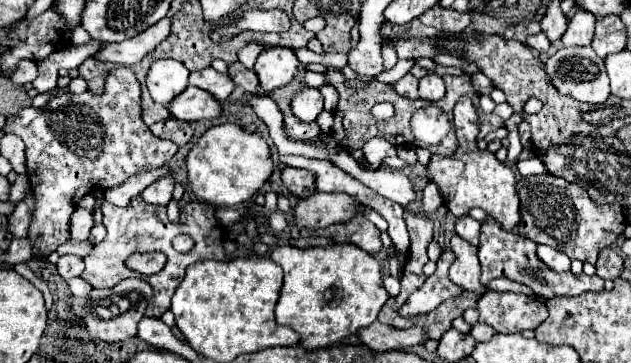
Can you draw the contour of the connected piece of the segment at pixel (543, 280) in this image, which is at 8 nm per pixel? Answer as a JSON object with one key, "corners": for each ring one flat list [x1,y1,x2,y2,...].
{"corners":[[489,216,487,222,481,228,481,244,479,244,479,262,481,262,481,282,489,284,493,278,509,278,515,282,523,282,533,290,537,298,551,300,559,296,579,296,583,292,599,292,603,290,605,280,599,276,587,276,587,274,573,274,573,272,555,272,547,268,539,256,537,256,537,244,529,238,523,238,515,232,505,232,499,228,499,224]]}

